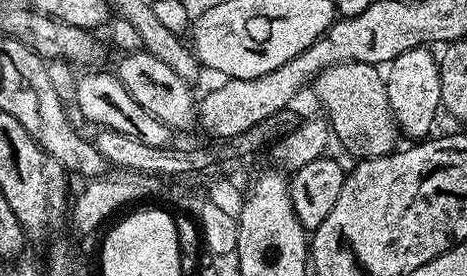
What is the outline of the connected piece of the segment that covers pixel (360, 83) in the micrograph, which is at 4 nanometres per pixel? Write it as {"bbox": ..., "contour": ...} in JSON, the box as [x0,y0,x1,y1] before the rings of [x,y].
{"bbox":[310,62,398,159],"contour":[[[339,62],[330,68],[326,68],[321,74],[316,75],[311,83],[310,90],[316,93],[320,106],[325,110],[330,127],[344,144],[350,144],[350,150],[357,159],[377,158],[383,154],[390,154],[397,149],[398,127],[396,118],[392,115],[390,100],[386,96],[384,87],[385,75],[377,67],[361,62]]]}

